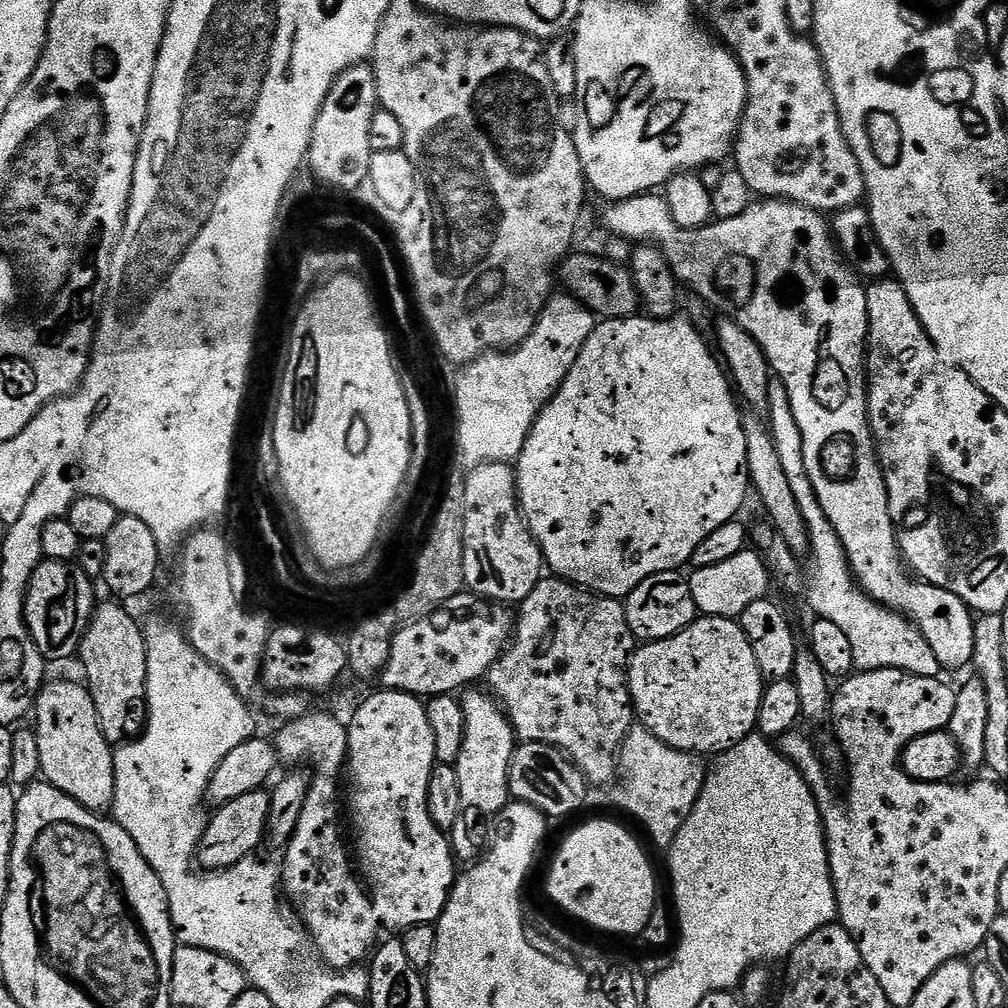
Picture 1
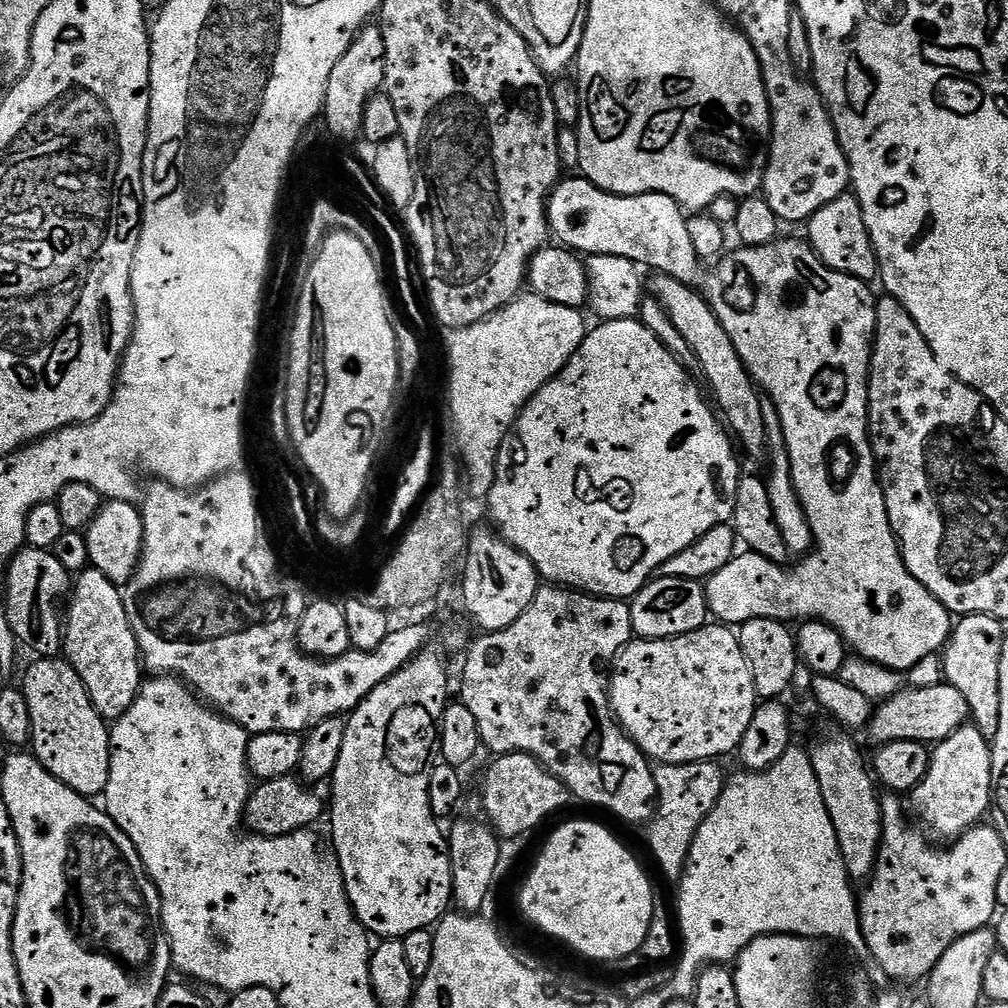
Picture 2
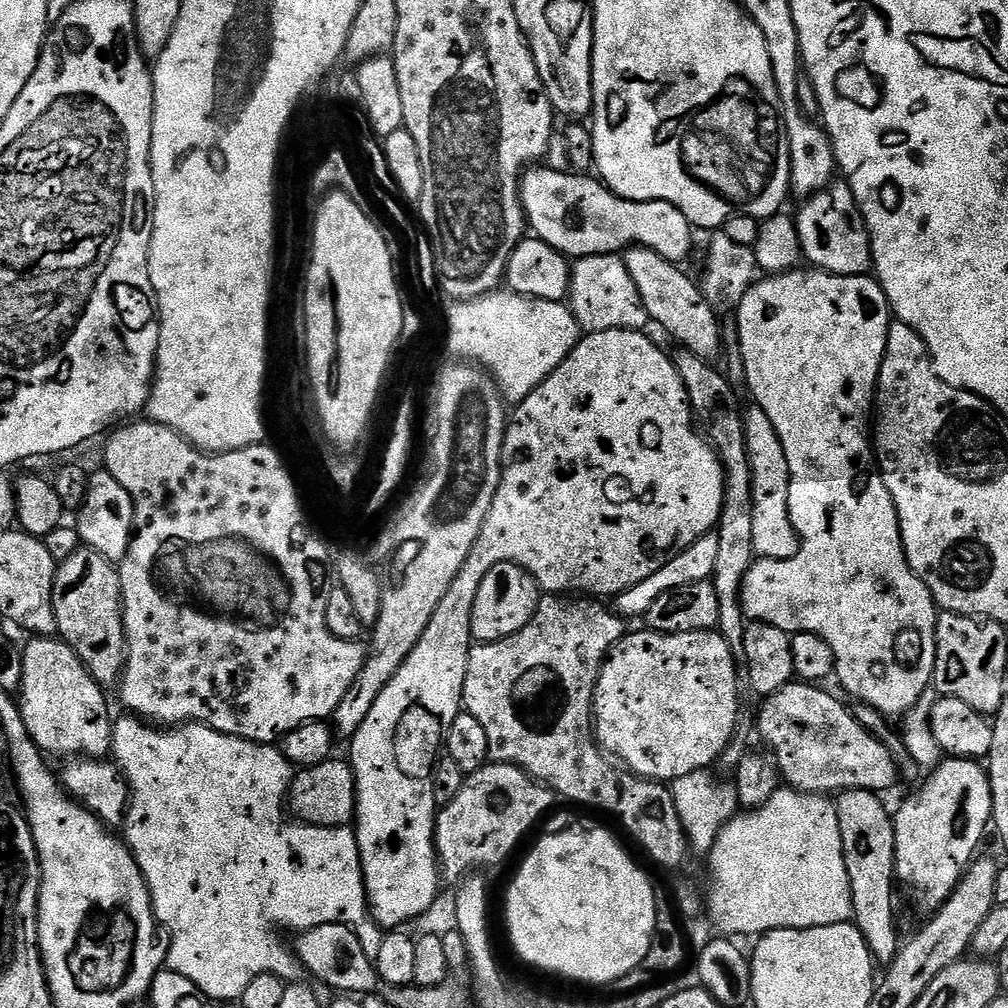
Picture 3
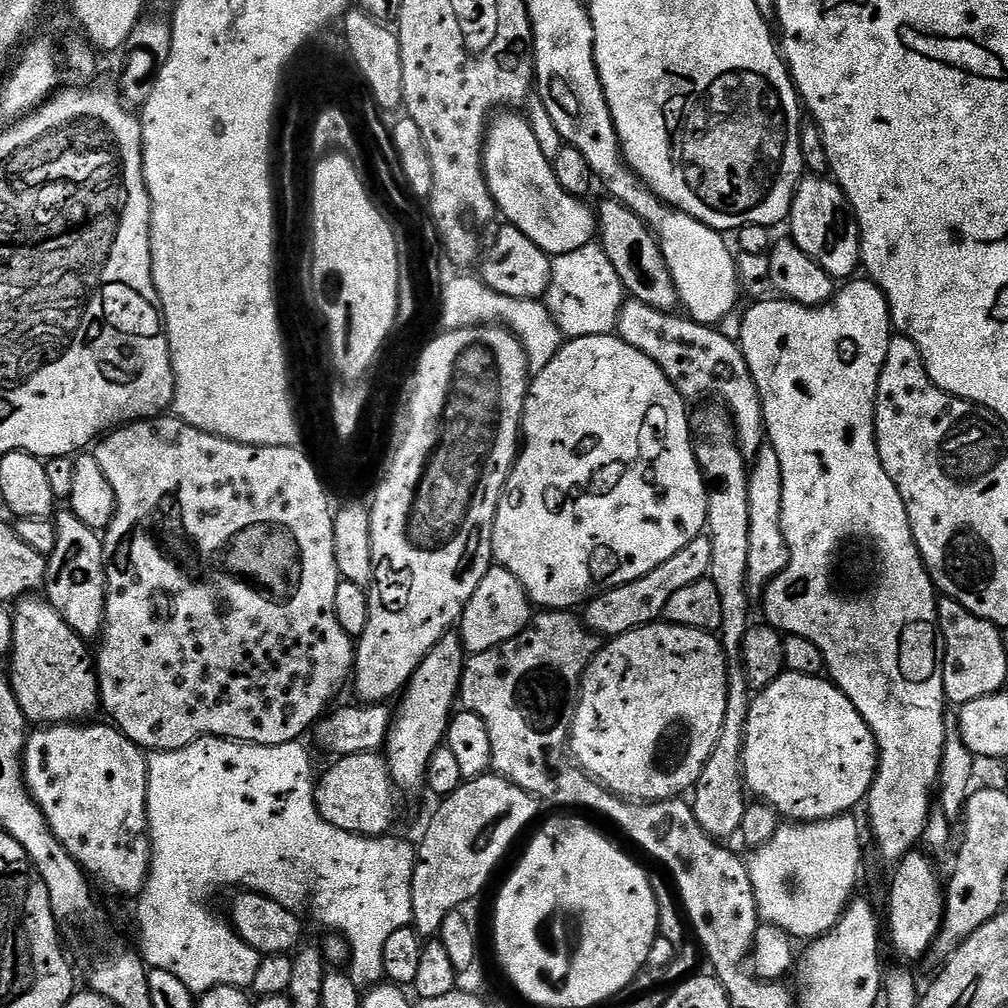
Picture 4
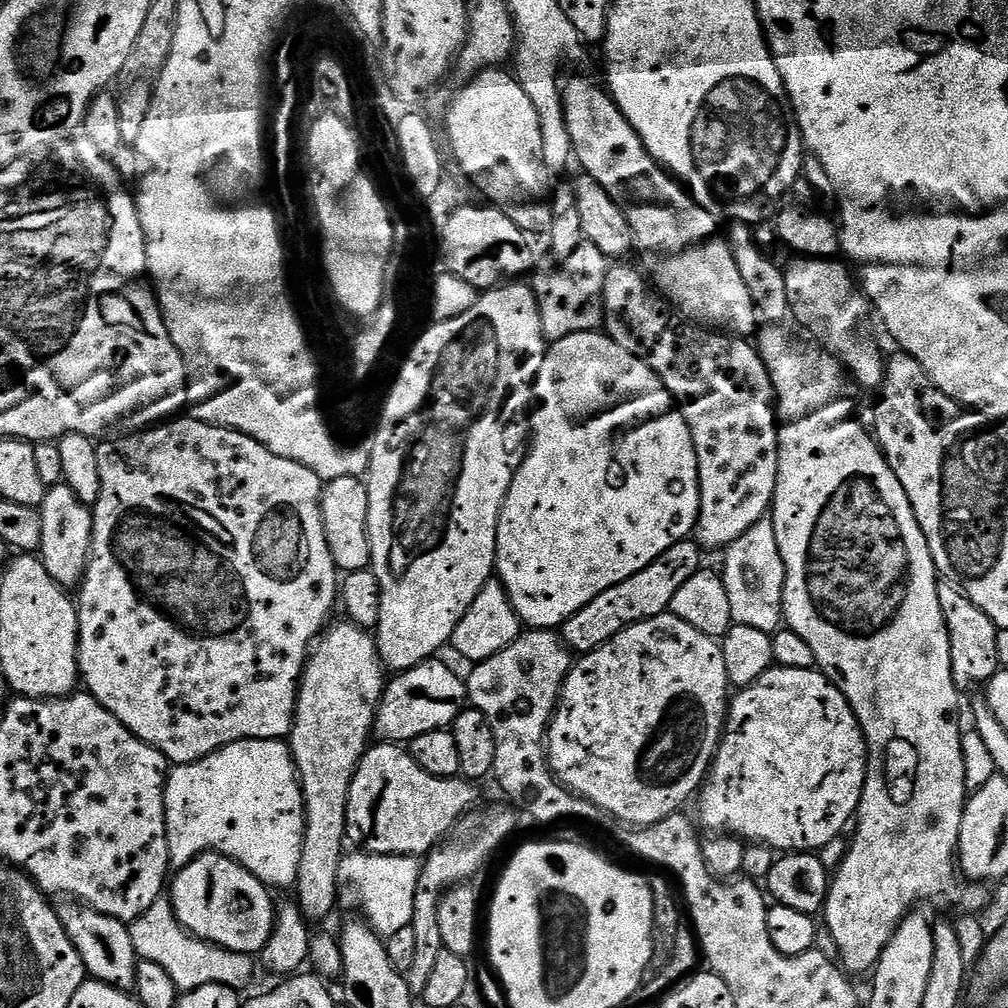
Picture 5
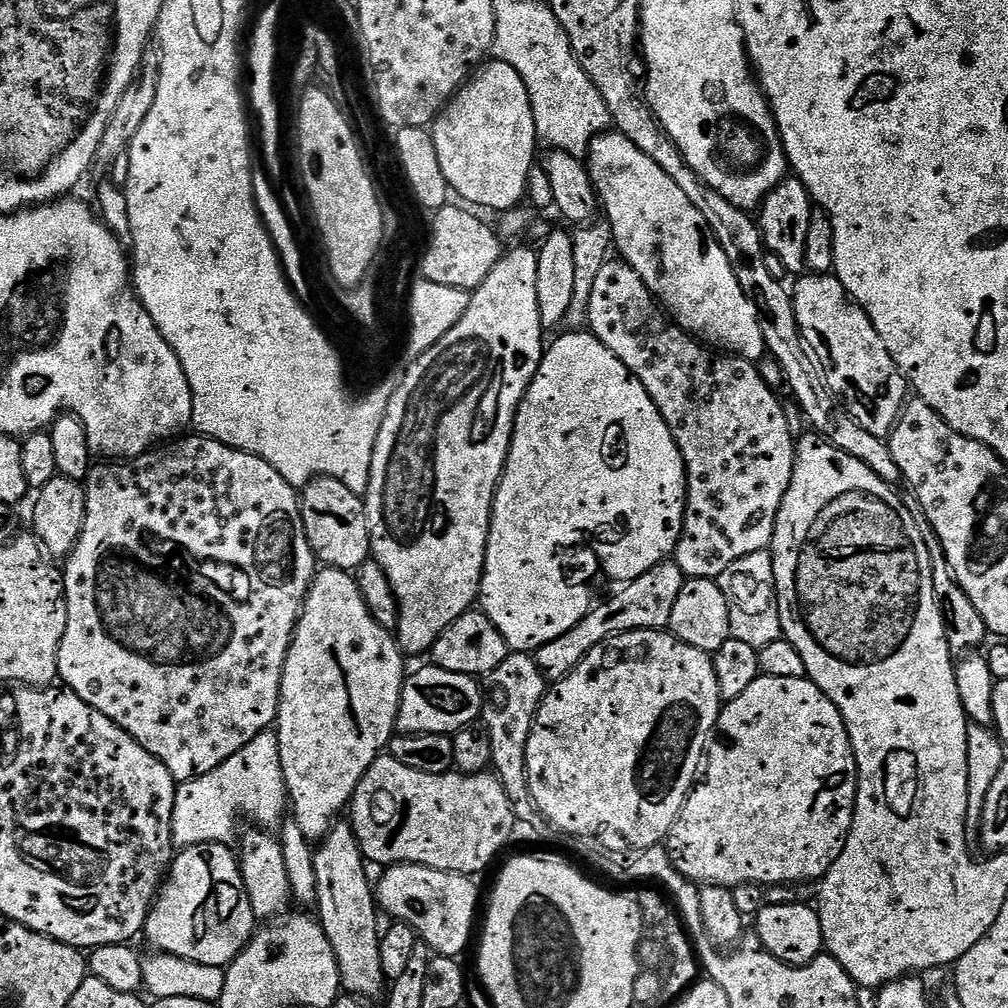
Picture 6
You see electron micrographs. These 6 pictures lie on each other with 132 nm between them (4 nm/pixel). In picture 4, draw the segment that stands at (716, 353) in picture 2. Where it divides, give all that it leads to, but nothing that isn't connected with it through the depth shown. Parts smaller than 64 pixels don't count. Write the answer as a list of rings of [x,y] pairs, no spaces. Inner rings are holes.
[[[604,198],[598,207],[598,243],[614,264],[618,278],[624,284],[624,291],[631,299],[646,302],[646,306],[654,306],[663,312],[677,311],[680,295],[676,292],[674,278],[670,278],[666,258],[662,258],[660,244],[652,235],[651,228],[642,218],[638,218],[638,214],[617,200]]]

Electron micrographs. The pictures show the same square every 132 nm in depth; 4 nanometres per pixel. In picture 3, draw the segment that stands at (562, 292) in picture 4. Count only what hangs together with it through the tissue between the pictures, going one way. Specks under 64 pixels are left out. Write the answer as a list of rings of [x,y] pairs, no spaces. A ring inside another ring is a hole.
[[[619,255],[579,257],[570,271],[568,305],[583,331],[601,332],[620,328],[641,331],[649,325],[648,313],[642,306],[641,295],[638,294],[638,288]]]

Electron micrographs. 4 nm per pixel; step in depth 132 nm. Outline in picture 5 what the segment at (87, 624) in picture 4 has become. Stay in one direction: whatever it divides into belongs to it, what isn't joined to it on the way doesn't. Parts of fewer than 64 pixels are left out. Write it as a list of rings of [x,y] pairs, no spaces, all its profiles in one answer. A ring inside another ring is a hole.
[[[61,482],[45,491],[39,510],[42,542],[38,555],[50,578],[65,586],[79,585],[84,579],[84,571],[88,569],[88,557],[92,555],[92,508],[82,503],[68,484]]]

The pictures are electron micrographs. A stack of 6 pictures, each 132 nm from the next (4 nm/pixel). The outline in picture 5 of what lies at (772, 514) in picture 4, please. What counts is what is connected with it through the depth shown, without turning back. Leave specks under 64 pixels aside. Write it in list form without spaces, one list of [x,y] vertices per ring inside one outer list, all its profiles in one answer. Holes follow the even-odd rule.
[[[771,519],[758,521],[733,544],[728,545],[724,556],[722,575],[726,595],[730,598],[730,614],[733,624],[754,626],[769,634],[781,631],[784,618],[784,583],[786,566],[778,550],[778,538],[774,534]]]

